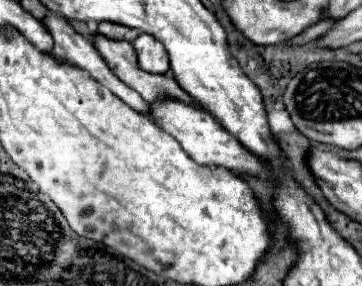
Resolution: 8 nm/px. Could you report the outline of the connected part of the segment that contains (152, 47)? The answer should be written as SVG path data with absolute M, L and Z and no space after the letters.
M140 34L134 42L136 54L138 54L138 64L146 72L160 72L166 74L170 70L166 50L162 48L162 42L154 40L150 34Z

